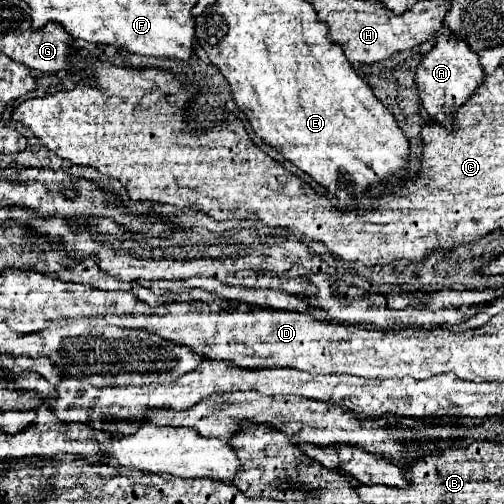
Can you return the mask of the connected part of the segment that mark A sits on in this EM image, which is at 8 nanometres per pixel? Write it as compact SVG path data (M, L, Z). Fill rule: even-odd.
M440 33L436 45L422 57L414 81L426 113L442 127L452 129L452 111L466 103L474 89L480 87L480 83L484 81L484 71L478 61L478 55L470 49L466 41L460 41L460 37L452 37L452 33Z

